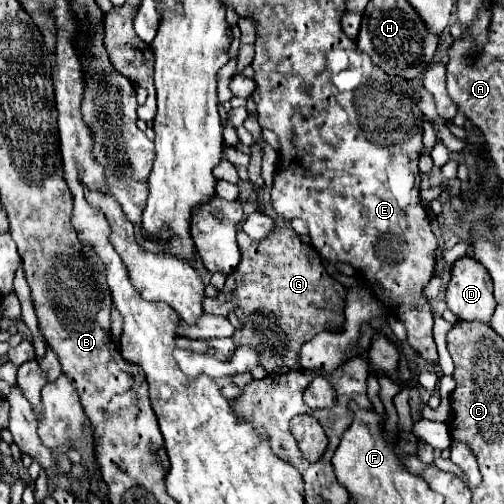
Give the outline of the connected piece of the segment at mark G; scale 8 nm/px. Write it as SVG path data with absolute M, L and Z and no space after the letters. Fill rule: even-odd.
M276 226L264 240L253 240L244 231L237 233L237 242L242 252L242 262L234 274L226 276L226 284L216 298L204 298L202 310L208 314L228 316L236 308L242 308L246 320L240 328L232 334L236 348L250 346L258 350L260 366L274 372L288 372L288 370L302 370L298 362L300 348L304 342L312 340L322 330L338 330L344 324L344 296L346 288L336 282L322 266L320 254L312 250L312 246L304 244L300 236L292 228Z

